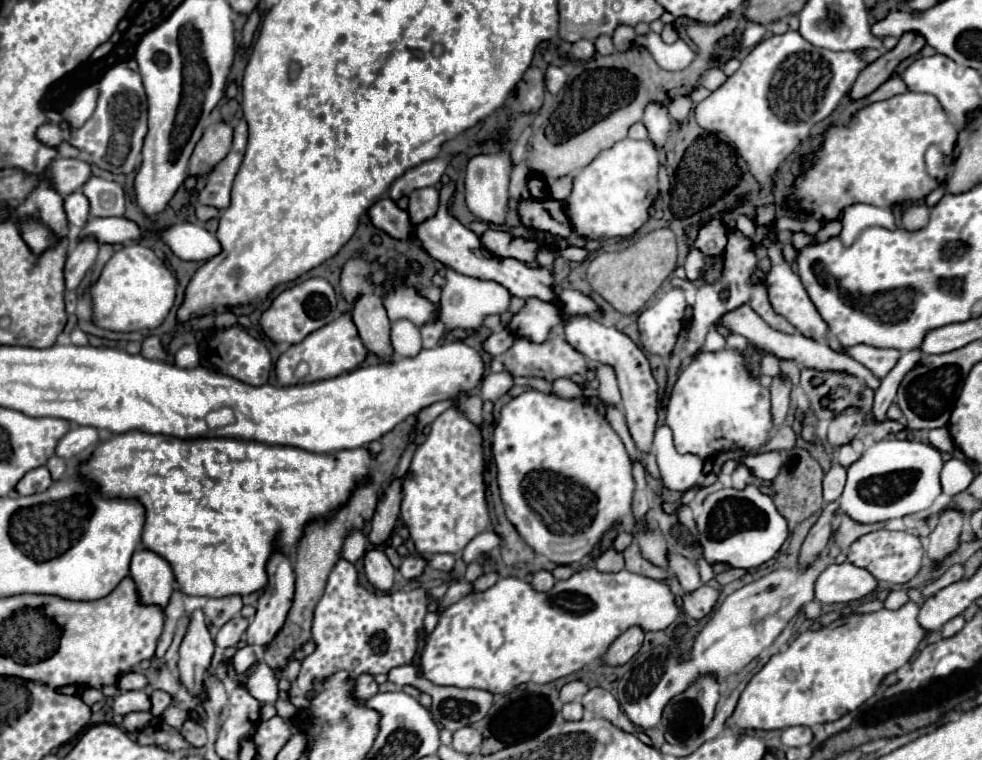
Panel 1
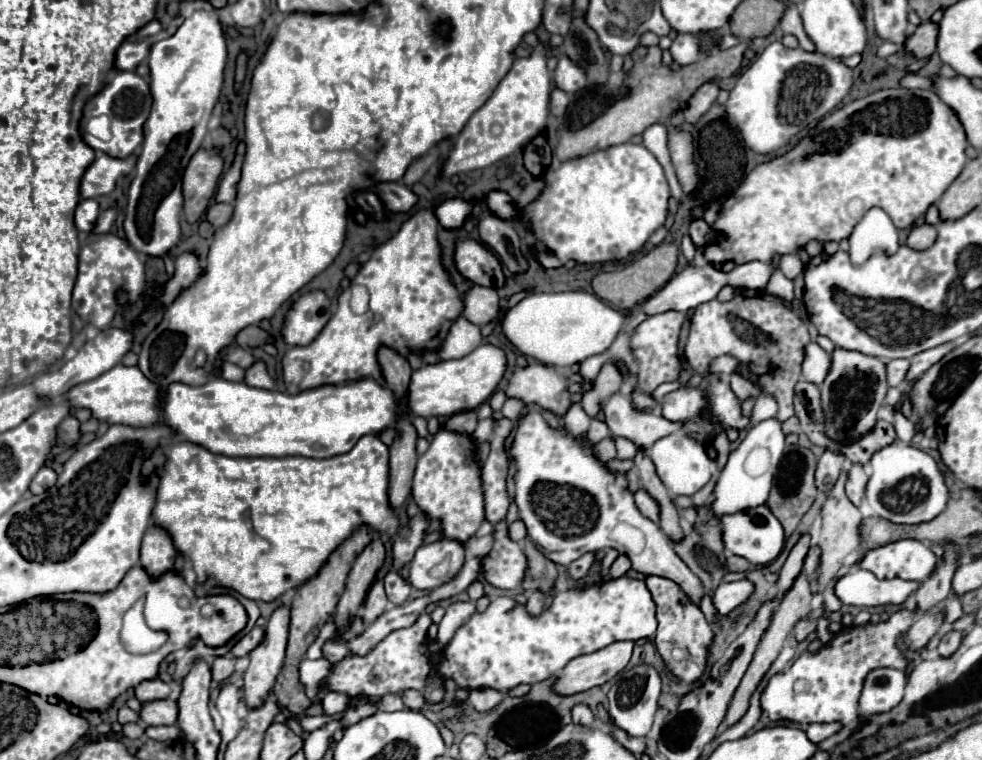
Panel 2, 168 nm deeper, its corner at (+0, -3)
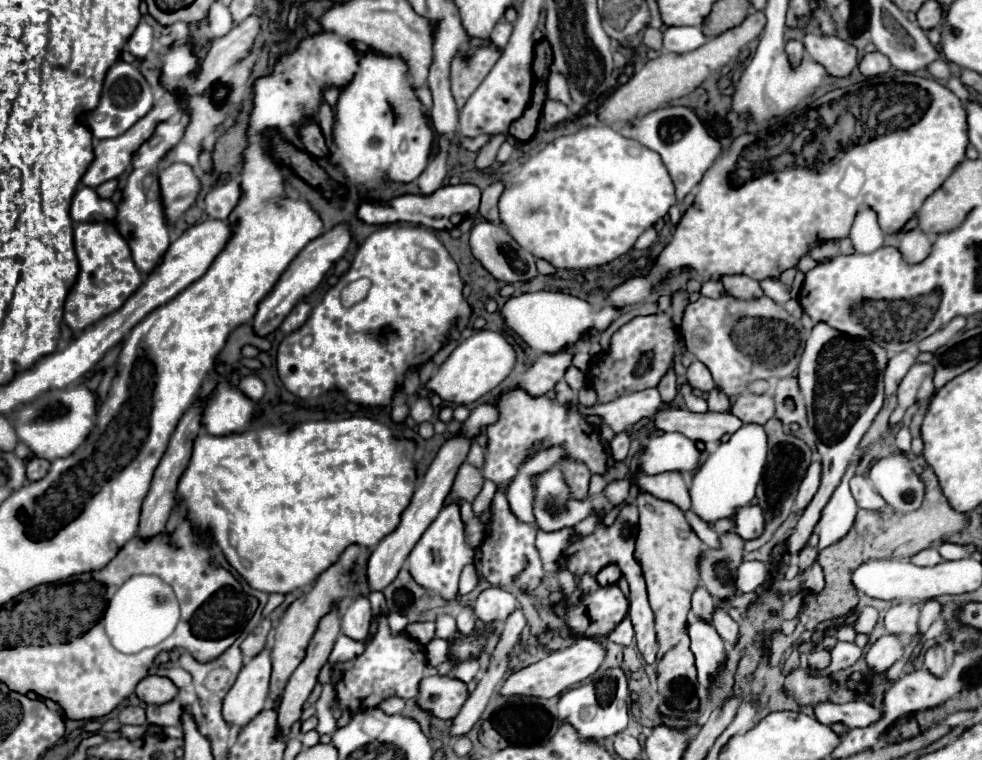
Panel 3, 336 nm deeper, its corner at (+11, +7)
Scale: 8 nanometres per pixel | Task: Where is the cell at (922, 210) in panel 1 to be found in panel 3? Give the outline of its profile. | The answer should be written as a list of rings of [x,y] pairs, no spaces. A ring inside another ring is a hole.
[[[920,230],[902,234],[900,254],[908,264],[920,264],[922,260],[928,258],[930,252],[932,252],[932,236],[924,234]]]

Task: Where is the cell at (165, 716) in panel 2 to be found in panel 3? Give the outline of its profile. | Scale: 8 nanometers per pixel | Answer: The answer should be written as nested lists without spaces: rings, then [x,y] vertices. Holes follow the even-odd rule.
[[[172,700],[168,704],[160,704],[160,706],[154,706],[150,704],[146,708],[146,716],[148,716],[148,724],[154,724],[154,726],[180,726],[180,718],[182,718],[182,704],[180,700]]]

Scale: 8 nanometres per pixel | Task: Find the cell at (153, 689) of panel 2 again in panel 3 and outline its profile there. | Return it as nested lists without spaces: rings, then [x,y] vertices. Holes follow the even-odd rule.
[[[146,676],[136,686],[136,696],[146,704],[166,704],[178,696],[178,688],[170,678],[164,676]]]

